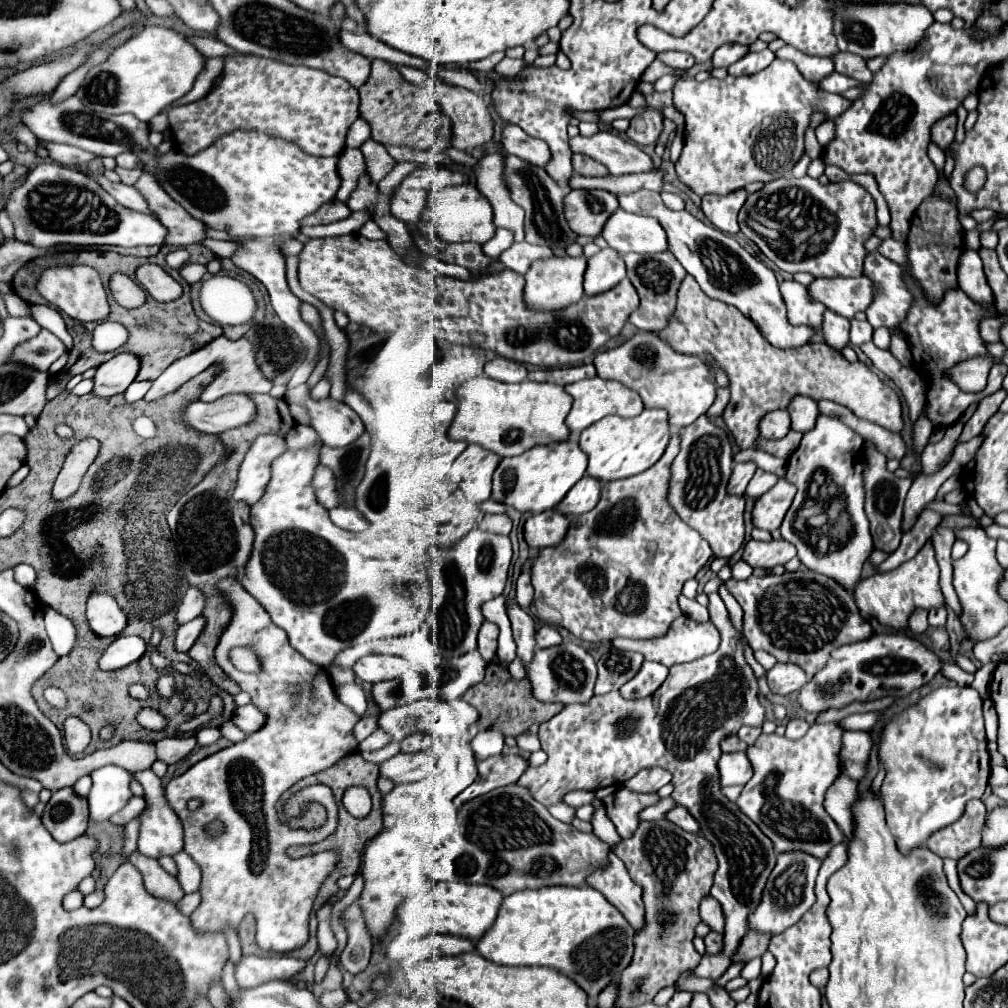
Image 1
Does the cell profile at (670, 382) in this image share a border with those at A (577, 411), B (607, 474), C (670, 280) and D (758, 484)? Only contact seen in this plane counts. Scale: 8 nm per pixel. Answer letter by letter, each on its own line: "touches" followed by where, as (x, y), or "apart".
A: touches (626, 387)
B: touches (663, 410)
C: touches (645, 330)
D: apart

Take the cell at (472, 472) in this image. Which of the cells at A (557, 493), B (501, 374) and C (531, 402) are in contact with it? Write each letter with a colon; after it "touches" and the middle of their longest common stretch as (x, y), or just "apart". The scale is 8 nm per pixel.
A: touches (491, 478)
B: apart
C: touches (486, 449)

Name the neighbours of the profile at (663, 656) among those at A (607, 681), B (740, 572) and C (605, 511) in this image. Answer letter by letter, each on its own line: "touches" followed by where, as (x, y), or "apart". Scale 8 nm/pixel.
A: touches (637, 652)
B: apart
C: touches (663, 633)

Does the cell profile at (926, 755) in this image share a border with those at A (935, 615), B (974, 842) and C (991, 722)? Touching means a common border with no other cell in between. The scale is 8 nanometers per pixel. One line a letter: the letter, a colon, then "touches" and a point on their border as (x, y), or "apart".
A: apart
B: touches (953, 821)
C: touches (983, 721)

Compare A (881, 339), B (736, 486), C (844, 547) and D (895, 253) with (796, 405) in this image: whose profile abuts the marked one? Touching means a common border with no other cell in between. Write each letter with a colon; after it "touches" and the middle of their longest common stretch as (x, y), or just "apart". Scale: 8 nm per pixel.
A: apart
B: apart
C: touches (814, 424)
D: apart

